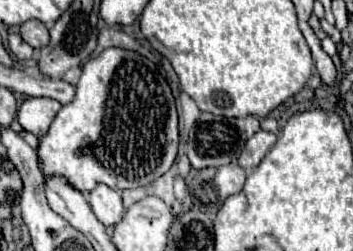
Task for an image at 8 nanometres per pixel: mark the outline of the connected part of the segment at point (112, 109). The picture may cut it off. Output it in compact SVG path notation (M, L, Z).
M108 48L84 64L74 100L60 108L50 130L38 144L38 158L44 176L66 176L66 180L70 180L70 184L74 184L82 194L92 192L98 184L106 184L114 190L146 186L170 170L176 152L178 116L168 82L162 78L154 62L122 48Z

